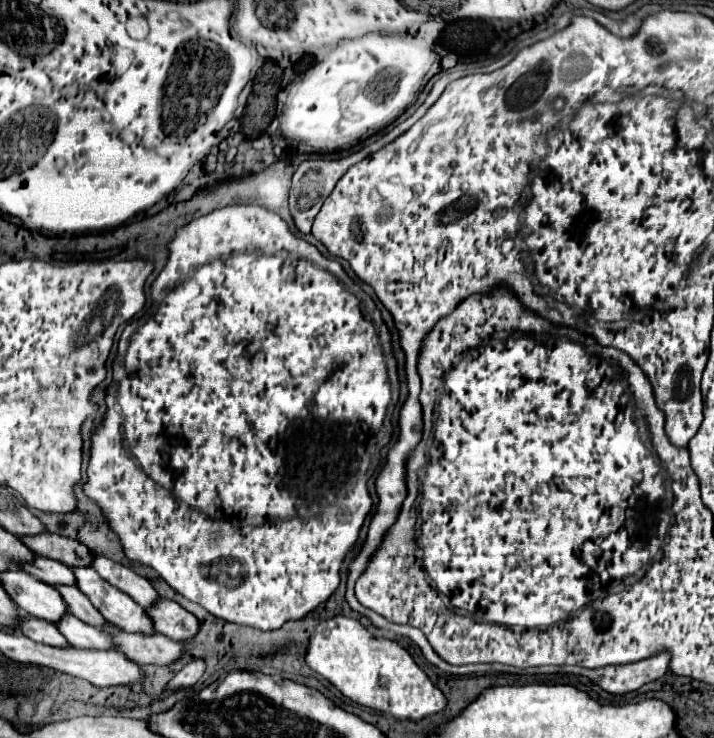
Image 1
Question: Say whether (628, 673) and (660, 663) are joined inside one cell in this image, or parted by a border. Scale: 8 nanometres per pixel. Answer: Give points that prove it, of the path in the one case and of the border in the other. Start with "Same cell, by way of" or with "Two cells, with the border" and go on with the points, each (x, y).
Same cell, by way of (644, 670)

